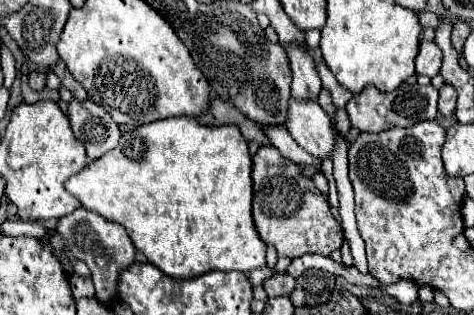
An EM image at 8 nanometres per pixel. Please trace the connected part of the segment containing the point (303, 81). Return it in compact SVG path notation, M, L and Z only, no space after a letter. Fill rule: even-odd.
M289 45L287 55L291 61L291 71L293 71L293 85L291 85L291 97L293 99L317 99L321 93L321 79L315 71L315 61L309 55L307 49Z

